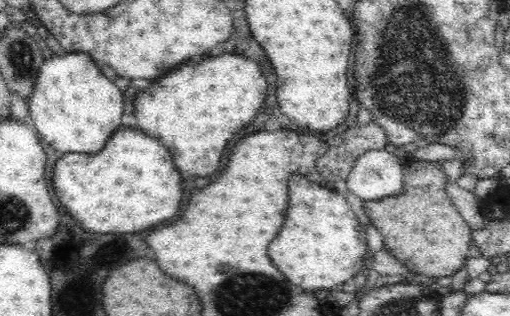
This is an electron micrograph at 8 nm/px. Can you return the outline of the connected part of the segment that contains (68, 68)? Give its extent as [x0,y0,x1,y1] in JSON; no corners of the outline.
[28,52,123,153]

